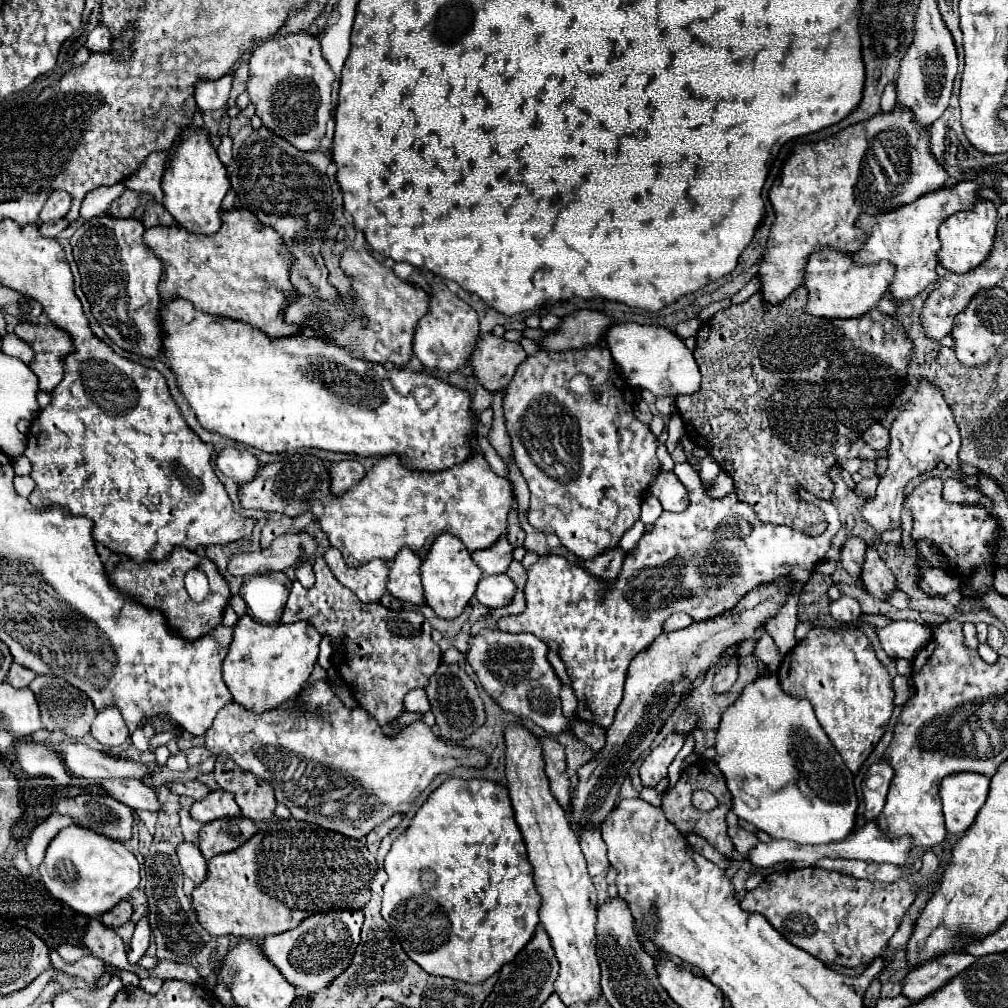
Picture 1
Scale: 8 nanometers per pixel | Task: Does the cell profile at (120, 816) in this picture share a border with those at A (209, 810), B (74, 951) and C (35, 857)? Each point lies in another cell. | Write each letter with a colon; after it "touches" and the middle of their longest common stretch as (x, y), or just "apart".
A: apart
B: apart
C: touches (66, 814)

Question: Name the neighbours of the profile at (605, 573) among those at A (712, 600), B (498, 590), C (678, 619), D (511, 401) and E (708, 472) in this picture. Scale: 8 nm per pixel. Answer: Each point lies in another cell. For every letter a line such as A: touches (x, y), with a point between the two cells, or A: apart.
A: touches (591, 575)
B: apart
C: apart
D: touches (598, 555)
E: apart

